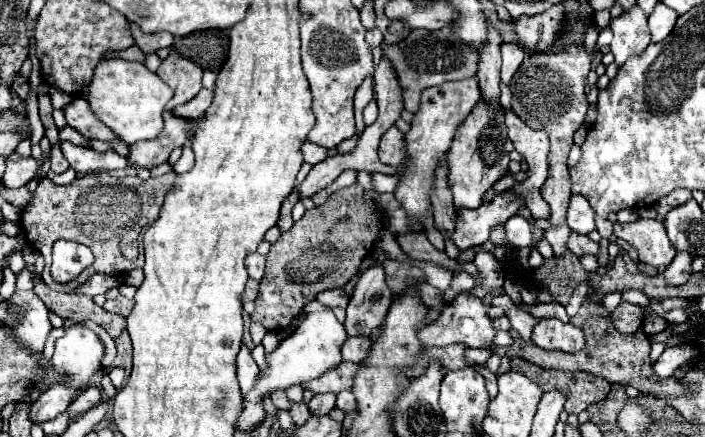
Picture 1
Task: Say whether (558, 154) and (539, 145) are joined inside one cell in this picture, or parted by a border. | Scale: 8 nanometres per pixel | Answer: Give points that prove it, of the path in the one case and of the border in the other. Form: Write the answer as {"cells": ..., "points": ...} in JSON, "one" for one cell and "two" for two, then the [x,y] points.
{"cells":"two","points":[[516,114],[530,128],[544,129],[548,132],[550,139],[550,151],[548,154],[549,174],[540,189]]}

